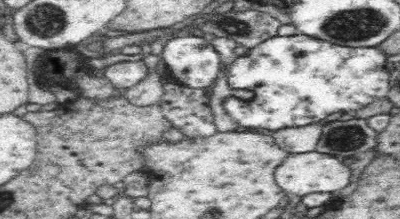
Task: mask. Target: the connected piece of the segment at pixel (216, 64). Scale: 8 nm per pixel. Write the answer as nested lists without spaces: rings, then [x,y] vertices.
[[[173,37],[166,42],[161,59],[182,85],[209,91],[222,64],[218,50],[204,37]]]

